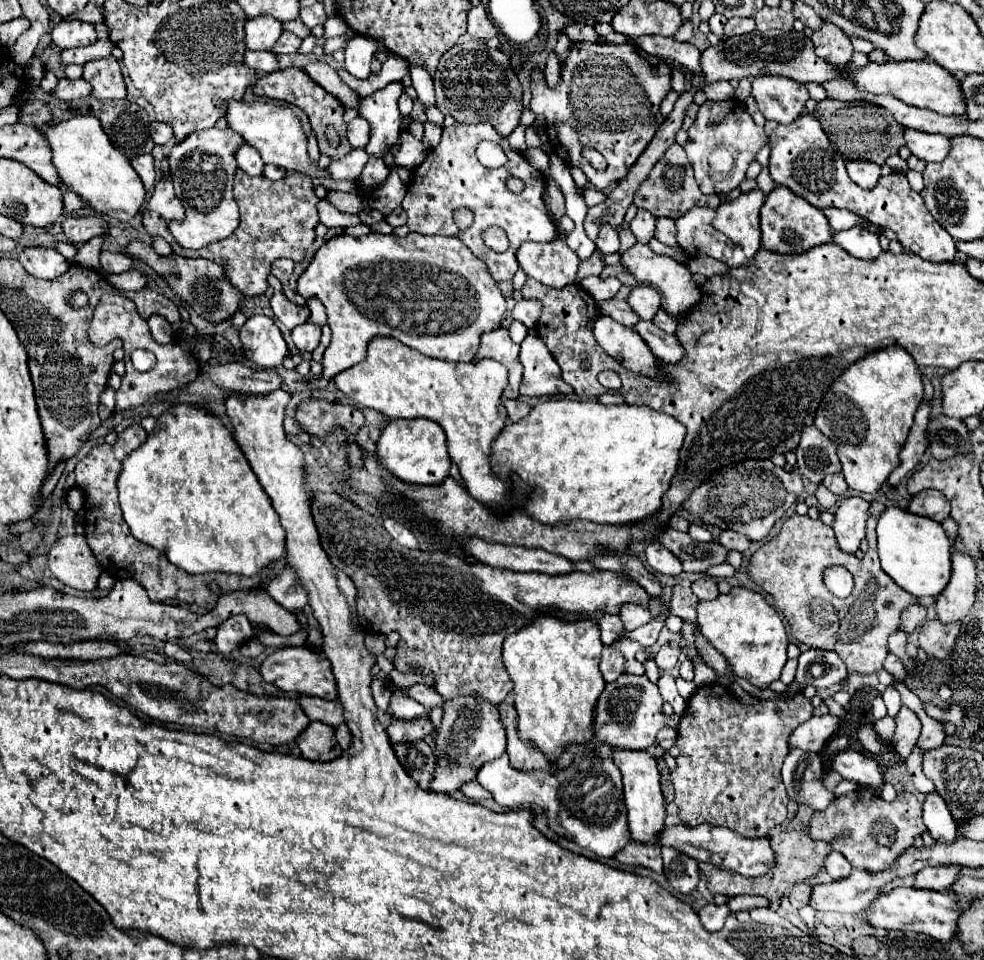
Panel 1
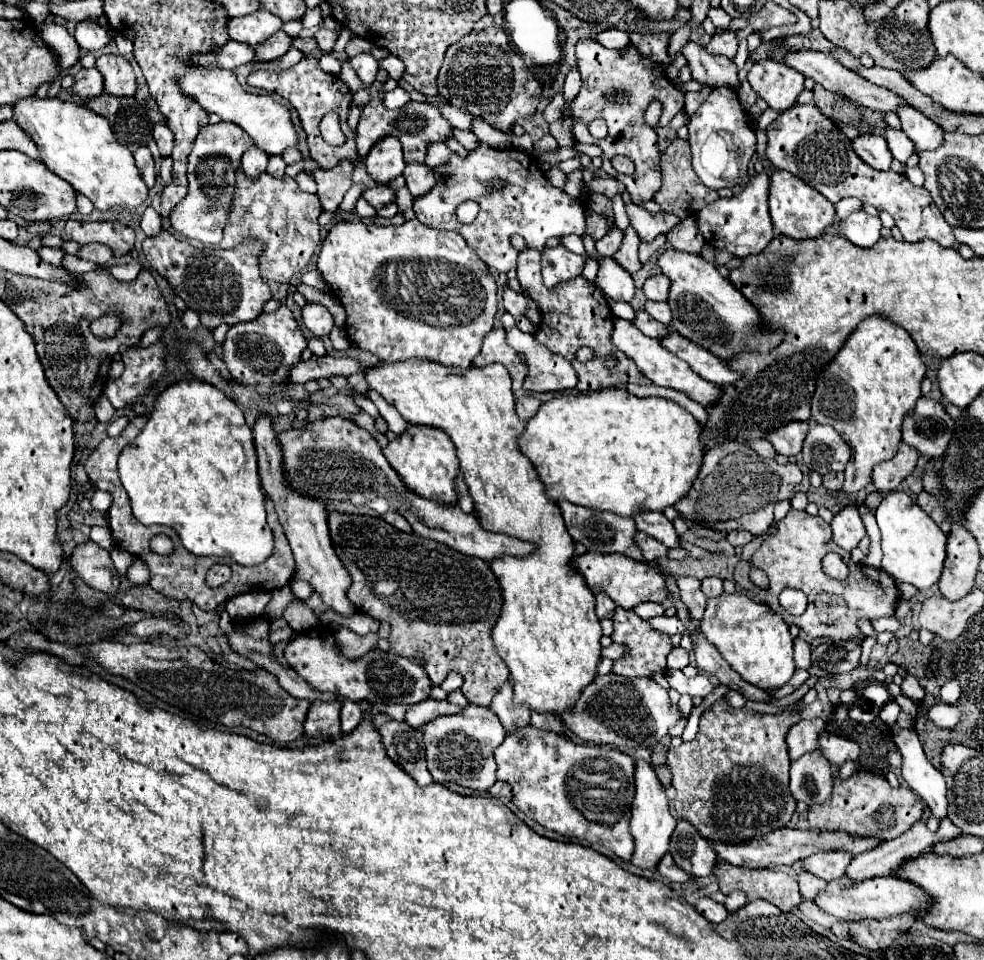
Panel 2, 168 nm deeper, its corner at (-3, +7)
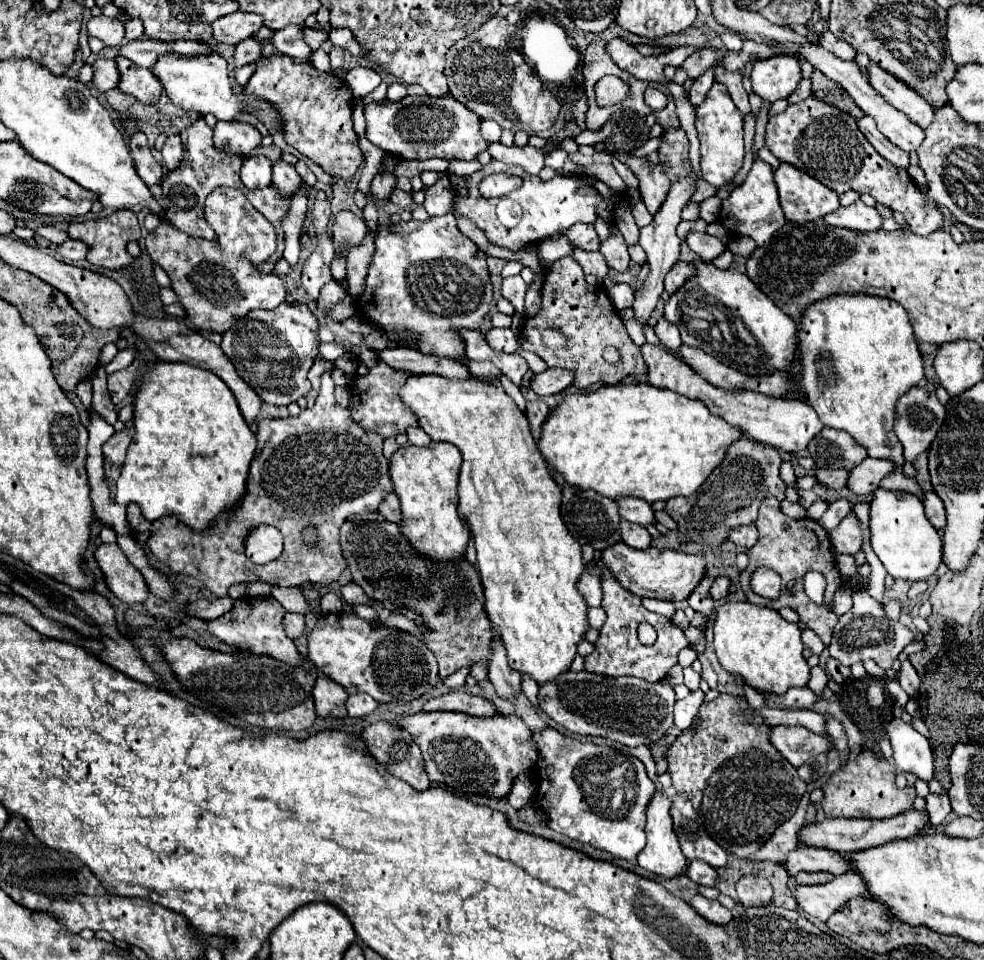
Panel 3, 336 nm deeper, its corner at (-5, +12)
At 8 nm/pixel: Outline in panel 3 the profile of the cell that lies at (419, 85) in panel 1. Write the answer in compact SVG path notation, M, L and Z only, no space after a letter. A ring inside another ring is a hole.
M482 121L482 125L480 125L480 133L482 133L482 137L488 141L488 143L492 143L492 141L498 141L500 139L500 125L496 123L496 121Z

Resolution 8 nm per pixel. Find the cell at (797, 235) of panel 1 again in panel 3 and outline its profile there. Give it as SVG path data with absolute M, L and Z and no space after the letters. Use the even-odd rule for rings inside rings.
M780 163L774 171L780 207L786 221L812 223L840 207L838 195L794 165Z

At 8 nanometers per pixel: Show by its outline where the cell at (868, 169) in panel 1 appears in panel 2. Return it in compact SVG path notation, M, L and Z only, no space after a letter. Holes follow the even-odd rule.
M860 134L852 140L856 154L876 170L890 170L892 154L886 146L886 140L880 134Z

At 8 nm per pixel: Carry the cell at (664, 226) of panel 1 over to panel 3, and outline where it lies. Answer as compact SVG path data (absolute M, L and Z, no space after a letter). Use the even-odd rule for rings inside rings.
M690 231L690 233L686 235L686 243L688 243L688 247L690 247L694 253L698 253L700 259L706 261L706 263L712 261L714 257L718 257L718 255L726 249L726 245L724 245L720 239L710 237L708 233L702 233L702 231Z

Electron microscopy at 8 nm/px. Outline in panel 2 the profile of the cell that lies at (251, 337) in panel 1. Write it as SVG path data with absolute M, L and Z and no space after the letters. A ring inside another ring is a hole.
M280 306L274 312L260 314L256 320L230 326L222 346L222 360L236 384L250 386L262 398L270 398L276 392L284 394L290 388L290 370L300 362L306 344L308 342L290 308Z

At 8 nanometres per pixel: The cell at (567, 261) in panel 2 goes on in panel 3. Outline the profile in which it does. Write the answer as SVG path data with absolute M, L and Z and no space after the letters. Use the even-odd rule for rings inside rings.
M574 249L572 257L580 263L582 271L586 275L594 275L602 279L608 273L608 263L600 251L584 251L584 249Z

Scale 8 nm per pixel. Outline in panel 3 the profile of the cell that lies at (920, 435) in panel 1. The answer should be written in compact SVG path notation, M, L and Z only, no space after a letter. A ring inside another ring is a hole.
M866 457L856 469L850 471L848 487L858 495L868 495L876 491L880 479L892 475L896 471L896 465L888 459L870 459Z

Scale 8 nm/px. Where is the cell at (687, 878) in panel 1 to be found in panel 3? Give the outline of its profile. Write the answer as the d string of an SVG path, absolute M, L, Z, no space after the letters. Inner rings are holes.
M678 793L672 799L672 819L674 819L674 831L678 835L682 853L686 859L700 859L714 869L728 865L728 853L704 831L704 827L698 823L696 811L688 797L684 793Z

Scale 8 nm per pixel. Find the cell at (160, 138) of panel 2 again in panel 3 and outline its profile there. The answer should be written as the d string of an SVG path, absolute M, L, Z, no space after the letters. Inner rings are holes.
M168 135L166 143L162 147L162 157L164 157L164 165L168 169L176 169L176 165L182 159L182 143L178 135Z

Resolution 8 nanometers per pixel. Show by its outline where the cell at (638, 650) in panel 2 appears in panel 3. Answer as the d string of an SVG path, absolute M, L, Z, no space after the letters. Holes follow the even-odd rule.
M602 573L604 579L604 601L602 601L602 609L606 611L608 619L604 623L604 627L600 629L600 639L596 641L596 651L592 655L586 657L586 671L598 673L598 675L632 675L632 677L640 677L644 681L660 681L666 677L666 673L678 663L678 653L680 649L688 647L688 641L682 633L682 629L678 629L672 619L658 615L658 613L650 613L642 607L640 597L628 593L624 587L620 587L620 583L608 573ZM640 623L650 623L656 633L658 639L654 645L642 645L638 639L638 625Z

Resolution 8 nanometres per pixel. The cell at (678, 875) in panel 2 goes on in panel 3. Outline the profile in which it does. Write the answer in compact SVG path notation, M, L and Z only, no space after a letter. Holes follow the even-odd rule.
M690 861L686 875L698 885L712 887L714 879L716 879L716 869L712 869L708 863L702 863L702 861Z

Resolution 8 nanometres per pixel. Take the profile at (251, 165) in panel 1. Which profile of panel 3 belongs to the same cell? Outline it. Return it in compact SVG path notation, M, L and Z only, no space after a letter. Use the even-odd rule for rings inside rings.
M250 155L244 159L240 175L248 189L266 187L272 183L272 161L264 155Z

